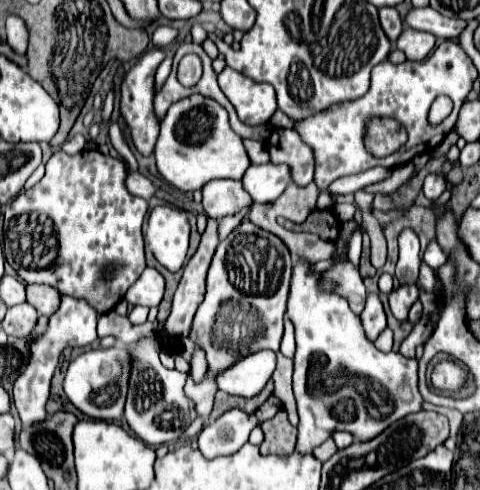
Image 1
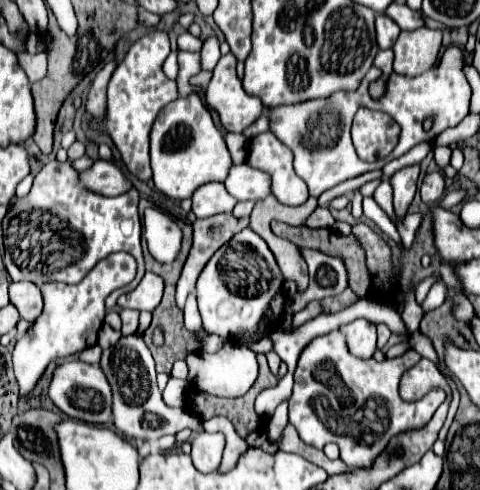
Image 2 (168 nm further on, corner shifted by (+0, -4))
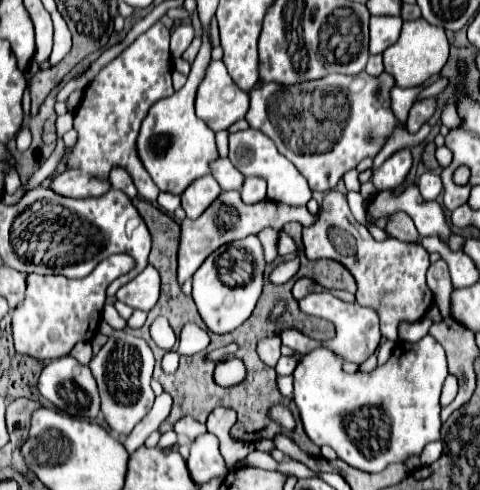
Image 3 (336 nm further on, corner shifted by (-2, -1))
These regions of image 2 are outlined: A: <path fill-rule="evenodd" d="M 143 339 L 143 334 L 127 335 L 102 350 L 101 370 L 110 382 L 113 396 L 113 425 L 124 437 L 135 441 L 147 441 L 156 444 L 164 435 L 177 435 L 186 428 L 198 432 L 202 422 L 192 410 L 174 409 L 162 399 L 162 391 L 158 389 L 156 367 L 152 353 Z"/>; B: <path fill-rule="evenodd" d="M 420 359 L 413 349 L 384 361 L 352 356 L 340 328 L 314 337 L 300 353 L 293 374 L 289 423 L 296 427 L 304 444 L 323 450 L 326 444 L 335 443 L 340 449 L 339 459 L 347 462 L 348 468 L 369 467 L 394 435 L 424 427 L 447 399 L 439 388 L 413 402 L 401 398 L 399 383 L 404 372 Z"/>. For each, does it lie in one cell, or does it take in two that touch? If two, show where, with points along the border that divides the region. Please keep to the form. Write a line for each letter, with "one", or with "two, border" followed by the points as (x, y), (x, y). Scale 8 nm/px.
A: one
B: one

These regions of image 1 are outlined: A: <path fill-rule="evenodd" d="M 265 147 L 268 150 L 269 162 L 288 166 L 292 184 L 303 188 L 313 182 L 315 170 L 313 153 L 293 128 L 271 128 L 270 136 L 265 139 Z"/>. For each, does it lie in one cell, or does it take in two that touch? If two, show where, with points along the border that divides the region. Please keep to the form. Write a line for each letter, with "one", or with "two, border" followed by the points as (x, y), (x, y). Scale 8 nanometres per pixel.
A: one

